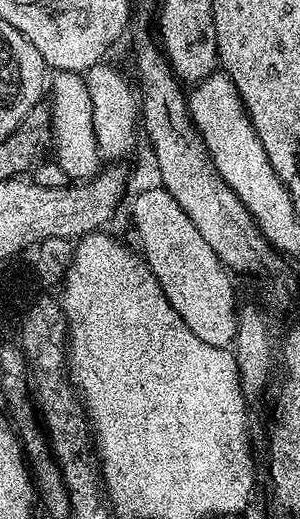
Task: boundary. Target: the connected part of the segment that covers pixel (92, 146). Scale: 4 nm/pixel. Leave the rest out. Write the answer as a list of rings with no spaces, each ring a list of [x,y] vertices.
[[[56,73],[53,78],[50,81],[50,108],[55,160],[71,179],[91,179],[101,168],[102,156],[95,139],[90,94],[86,83],[79,73]]]

